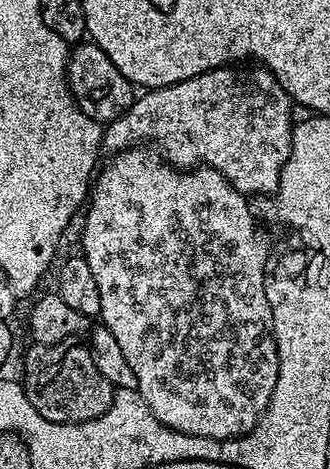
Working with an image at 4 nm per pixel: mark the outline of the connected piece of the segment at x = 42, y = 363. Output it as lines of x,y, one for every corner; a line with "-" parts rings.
81,341
28,346
23,363
22,388
28,401
43,419
55,423
77,424
98,418
110,409
114,388
95,366
88,346

